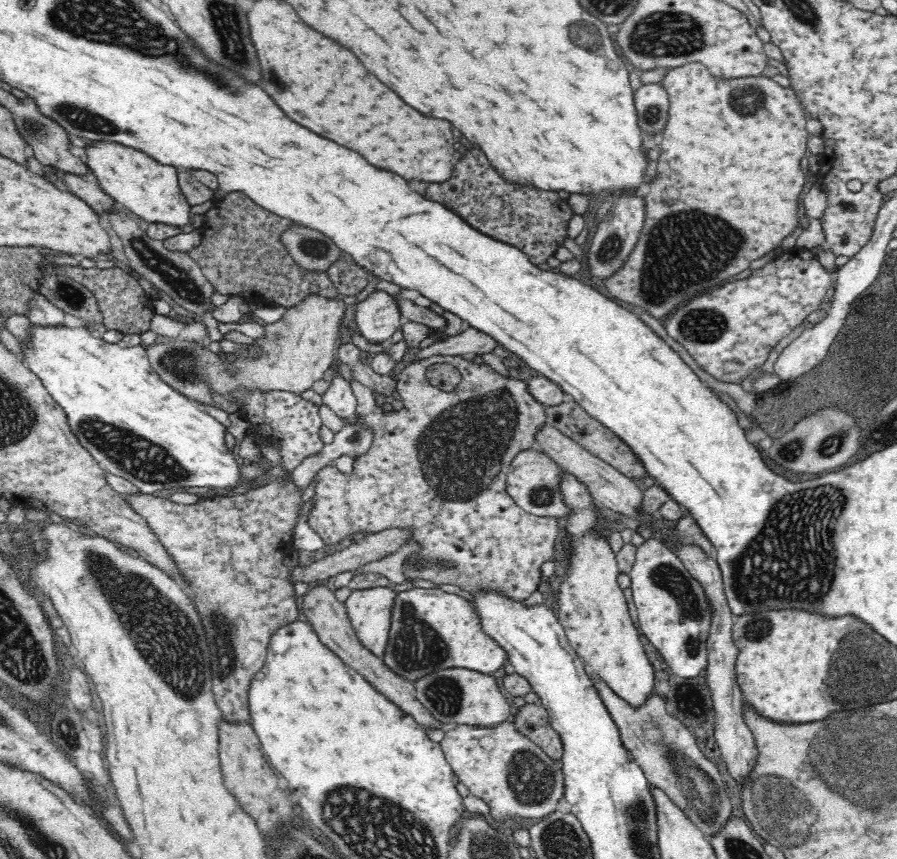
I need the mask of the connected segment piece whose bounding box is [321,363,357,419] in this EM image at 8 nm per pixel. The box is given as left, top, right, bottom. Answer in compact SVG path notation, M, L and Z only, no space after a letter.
M340 363L331 364L330 370L334 372L328 390L322 394L322 404L328 406L336 416L349 418L354 416L357 398L350 386L350 379L346 376L344 366Z

